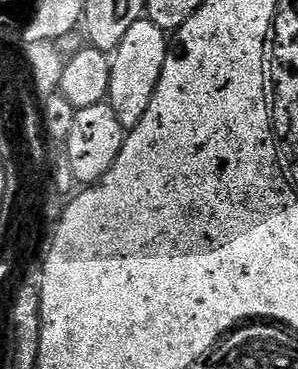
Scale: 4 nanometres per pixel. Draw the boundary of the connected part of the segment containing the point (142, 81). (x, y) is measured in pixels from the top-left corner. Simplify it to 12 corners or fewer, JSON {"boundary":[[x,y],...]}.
{"boundary":[[134,21],[111,56],[112,106],[125,132],[146,117],[169,36]]}

